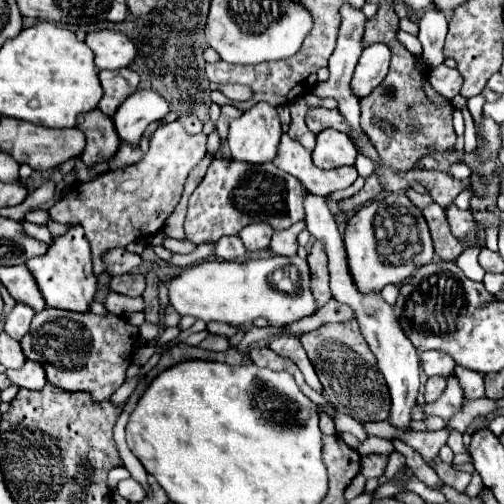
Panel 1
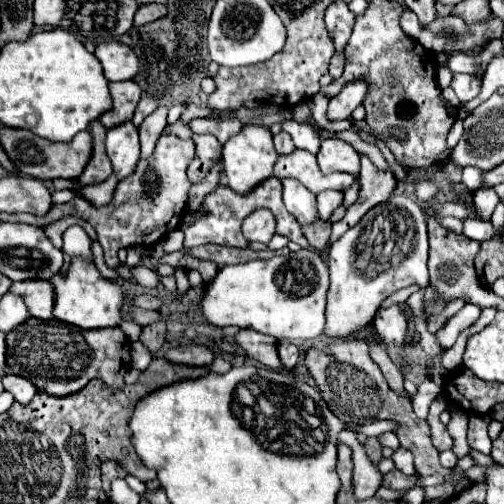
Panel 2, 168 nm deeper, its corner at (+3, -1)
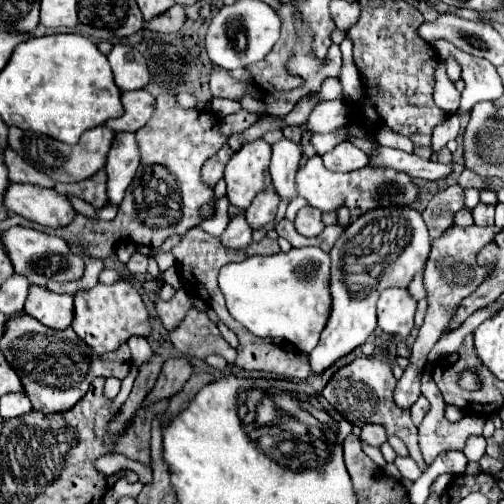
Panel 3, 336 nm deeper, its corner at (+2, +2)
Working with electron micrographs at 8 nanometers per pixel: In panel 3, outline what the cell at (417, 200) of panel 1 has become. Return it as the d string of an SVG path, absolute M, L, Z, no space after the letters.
M478 203L472 211L474 223L484 227L484 225L492 225L494 223L494 205L486 205L486 203Z

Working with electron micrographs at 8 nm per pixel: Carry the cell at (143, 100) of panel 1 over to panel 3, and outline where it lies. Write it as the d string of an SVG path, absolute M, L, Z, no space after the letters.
M116 133L112 149L108 153L108 201L120 205L124 191L128 189L136 169L140 165L138 141L132 133Z

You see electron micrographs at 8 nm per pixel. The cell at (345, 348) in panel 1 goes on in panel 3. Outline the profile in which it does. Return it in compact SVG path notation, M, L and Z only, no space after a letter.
M358 357L352 363L340 367L330 381L326 383L322 395L328 403L332 403L336 407L338 413L344 415L344 419L348 419L352 425L368 425L368 423L378 423L386 429L388 435L396 435L404 441L404 445L408 447L412 459L418 463L418 467L422 471L428 469L426 461L422 459L420 447L418 447L418 427L412 423L410 419L410 411L400 409L394 401L394 387L396 387L396 379L392 375L390 363L386 359L378 359L378 357Z

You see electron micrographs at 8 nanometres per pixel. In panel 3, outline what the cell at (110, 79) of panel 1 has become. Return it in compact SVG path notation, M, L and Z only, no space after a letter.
M136 89L136 91L124 91L122 93L122 105L124 105L124 115L118 119L108 119L106 127L112 131L138 131L144 127L144 123L150 119L154 111L154 97L146 89Z

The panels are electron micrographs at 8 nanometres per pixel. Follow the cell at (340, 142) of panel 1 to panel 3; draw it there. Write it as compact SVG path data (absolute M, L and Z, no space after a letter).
M342 141L338 143L332 151L322 155L324 167L330 171L356 171L368 165L368 155L364 151L360 151L356 145L352 145L350 141Z

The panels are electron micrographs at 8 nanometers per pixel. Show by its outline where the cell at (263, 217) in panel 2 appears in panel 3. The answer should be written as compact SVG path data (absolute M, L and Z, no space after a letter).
M264 189L260 195L256 195L256 199L252 201L252 205L246 209L246 221L252 229L262 229L264 225L272 223L276 219L276 209L278 209L280 197L276 195L276 191Z

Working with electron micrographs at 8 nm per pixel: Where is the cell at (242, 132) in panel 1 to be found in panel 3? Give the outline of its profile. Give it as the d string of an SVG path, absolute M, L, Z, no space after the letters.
M264 139L244 143L228 161L224 181L228 185L228 201L240 211L250 207L252 199L270 187L268 163L272 147Z

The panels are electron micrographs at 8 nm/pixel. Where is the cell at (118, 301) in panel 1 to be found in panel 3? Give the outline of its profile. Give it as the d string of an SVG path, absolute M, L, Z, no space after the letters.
M194 305L188 309L180 325L170 331L170 341L182 355L188 357L206 357L210 353L218 353L226 357L228 363L236 359L236 349L230 347L228 341L220 335L218 327L208 319L206 311L200 311Z

